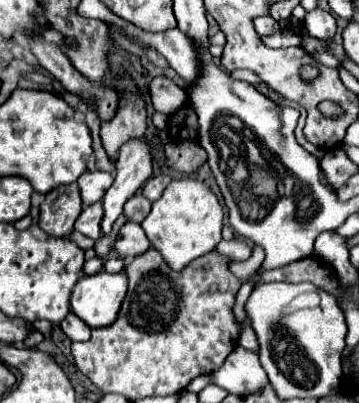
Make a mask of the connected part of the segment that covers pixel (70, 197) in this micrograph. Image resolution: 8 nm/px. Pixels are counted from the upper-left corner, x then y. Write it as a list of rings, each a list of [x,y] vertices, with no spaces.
[[[77,183],[59,185],[45,195],[39,207],[39,227],[51,237],[67,237],[73,231],[73,223],[81,213],[81,197]]]

